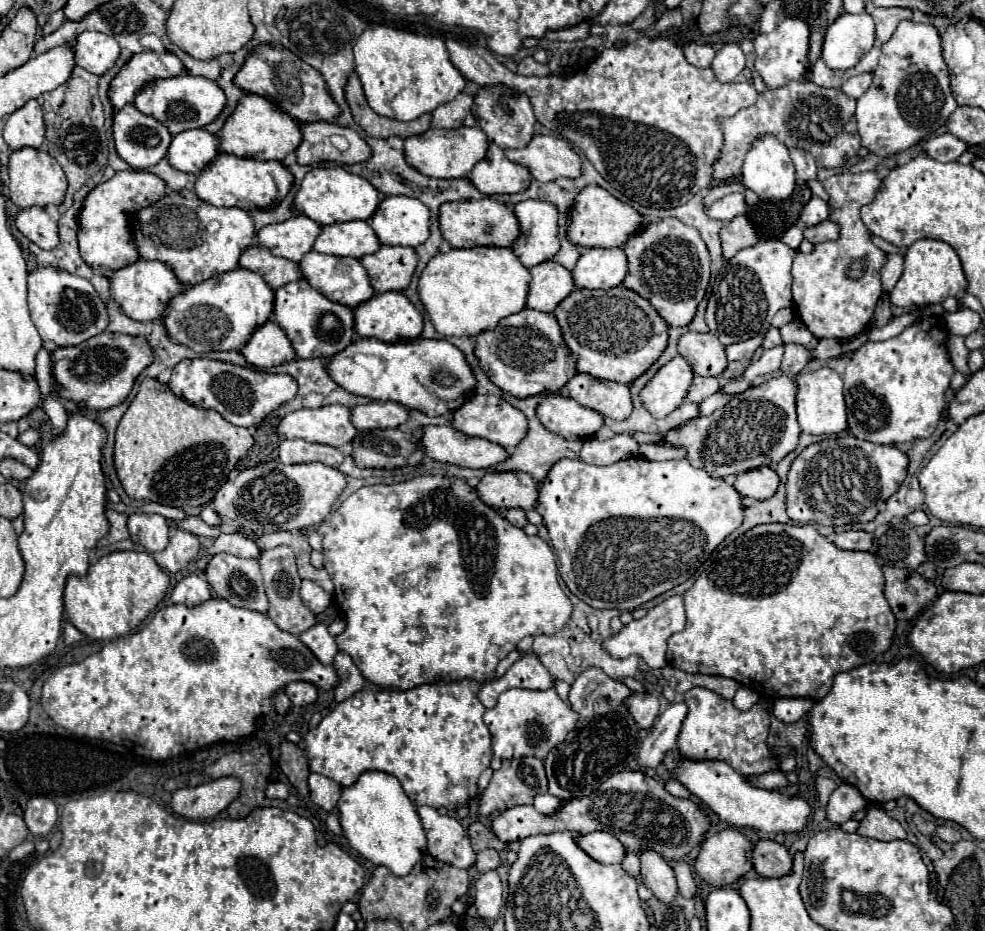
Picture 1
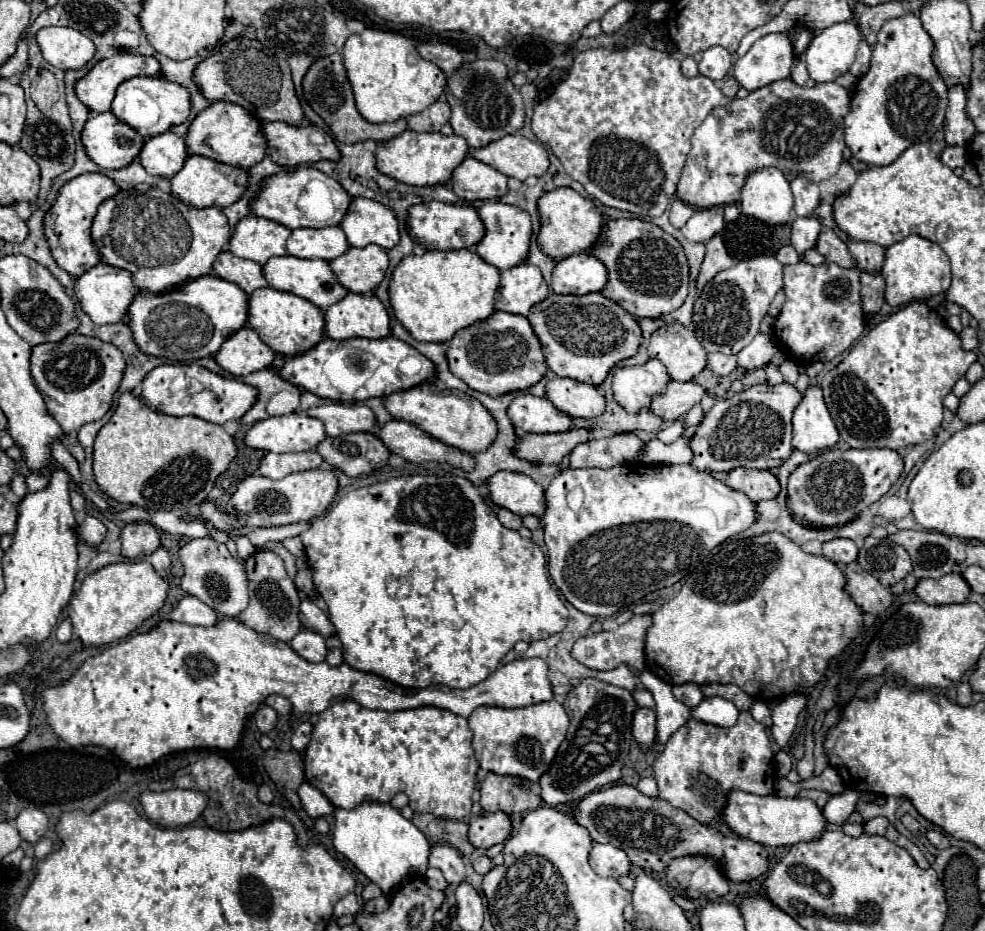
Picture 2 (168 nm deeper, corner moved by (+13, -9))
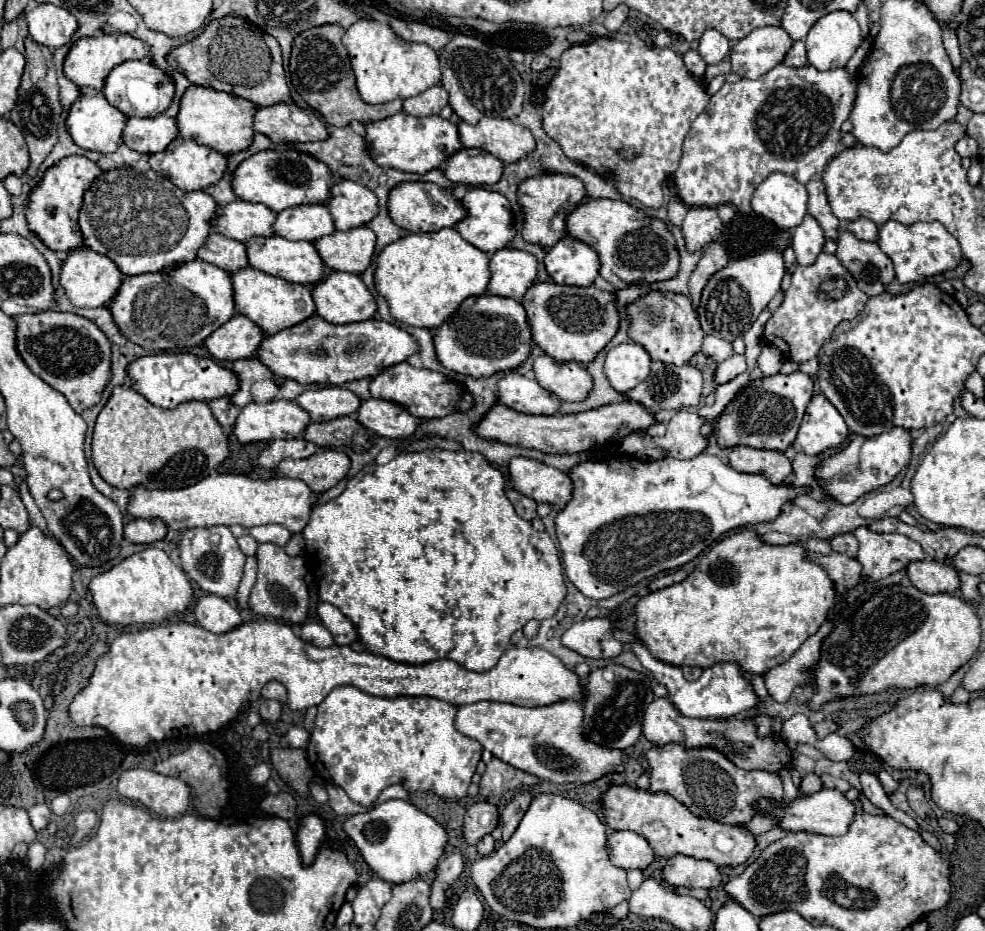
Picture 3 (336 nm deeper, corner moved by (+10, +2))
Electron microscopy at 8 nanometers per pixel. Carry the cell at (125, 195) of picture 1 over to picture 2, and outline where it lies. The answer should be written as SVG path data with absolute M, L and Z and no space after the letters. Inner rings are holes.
M86 173L72 179L60 189L58 201L54 203L52 211L46 215L44 233L50 245L52 257L74 279L90 271L90 267L96 267L102 261L102 257L98 255L98 247L94 247L94 241L90 239L90 227L92 227L94 215L98 213L98 207L106 199L112 199L116 193L118 193L118 185L104 173Z

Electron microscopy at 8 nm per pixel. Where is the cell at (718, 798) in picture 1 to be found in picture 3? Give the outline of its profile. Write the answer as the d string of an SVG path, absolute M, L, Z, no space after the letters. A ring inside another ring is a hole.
M823 788L821 792L815 792L811 796L799 796L795 802L787 804L783 802L783 806L773 806L767 800L761 800L757 804L761 810L765 810L767 814L771 814L777 824L785 830L793 830L793 832L815 832L815 834L829 834L829 836L841 836L849 830L849 824L853 822L855 816L855 802L847 800L843 792L839 790L827 790Z

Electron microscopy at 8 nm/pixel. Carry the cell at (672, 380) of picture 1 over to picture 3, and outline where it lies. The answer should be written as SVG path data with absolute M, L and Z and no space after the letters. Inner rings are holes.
M635 342L619 344L605 356L605 376L617 392L627 392L643 382L651 372L651 358Z

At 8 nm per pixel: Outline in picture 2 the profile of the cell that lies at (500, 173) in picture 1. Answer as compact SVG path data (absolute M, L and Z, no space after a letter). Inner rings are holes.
M468 155L452 173L452 189L466 201L492 201L508 191L508 177Z

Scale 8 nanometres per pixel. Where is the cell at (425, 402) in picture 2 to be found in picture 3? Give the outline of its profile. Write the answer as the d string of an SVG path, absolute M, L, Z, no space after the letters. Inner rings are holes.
M407 362L389 366L381 370L377 376L371 378L369 392L373 398L389 400L401 404L409 414L417 418L443 418L455 410L469 410L473 404L473 398L455 382L451 382L441 372L425 370L425 368L413 368Z

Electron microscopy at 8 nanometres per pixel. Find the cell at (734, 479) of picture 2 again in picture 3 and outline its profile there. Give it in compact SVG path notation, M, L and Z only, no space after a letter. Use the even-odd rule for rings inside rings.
M733 446L729 454L729 464L739 472L763 474L773 484L781 484L793 472L791 462L783 452L757 450L749 446Z

